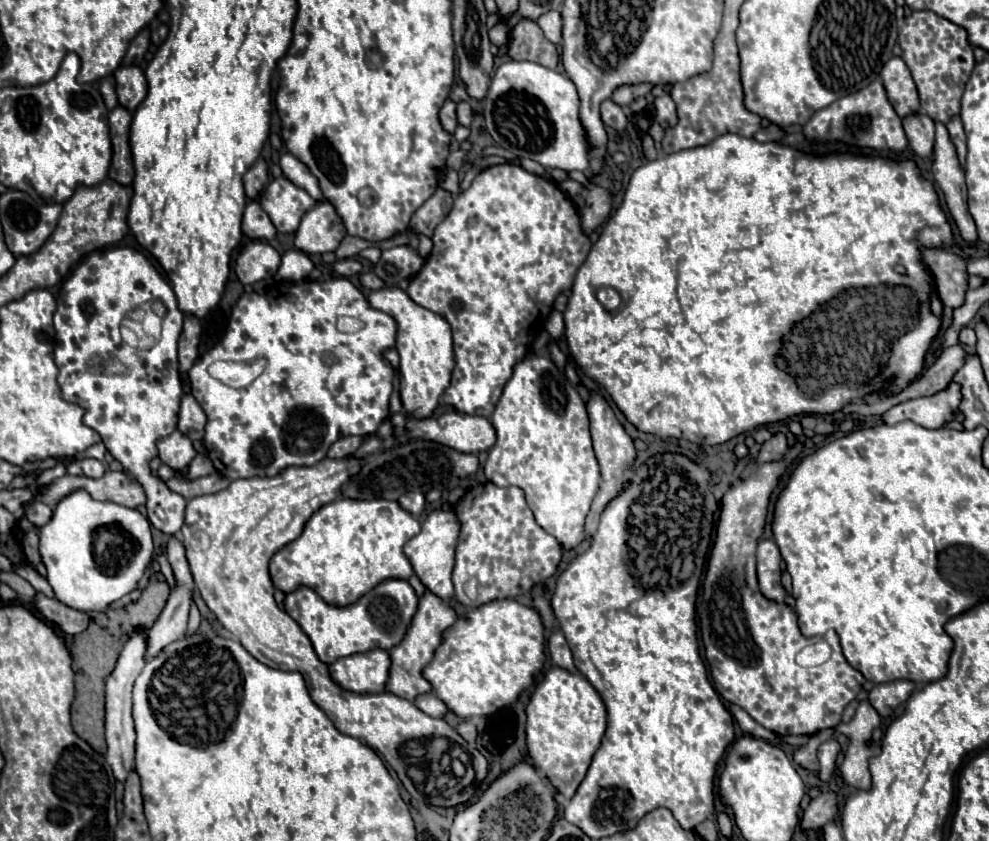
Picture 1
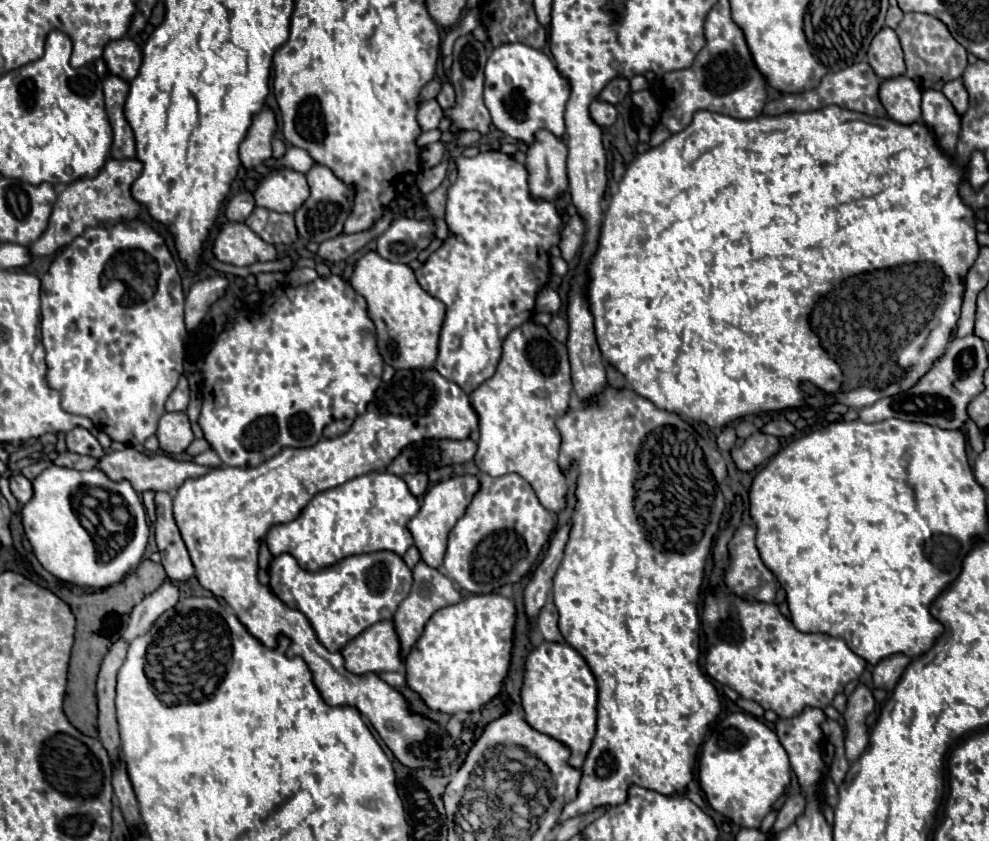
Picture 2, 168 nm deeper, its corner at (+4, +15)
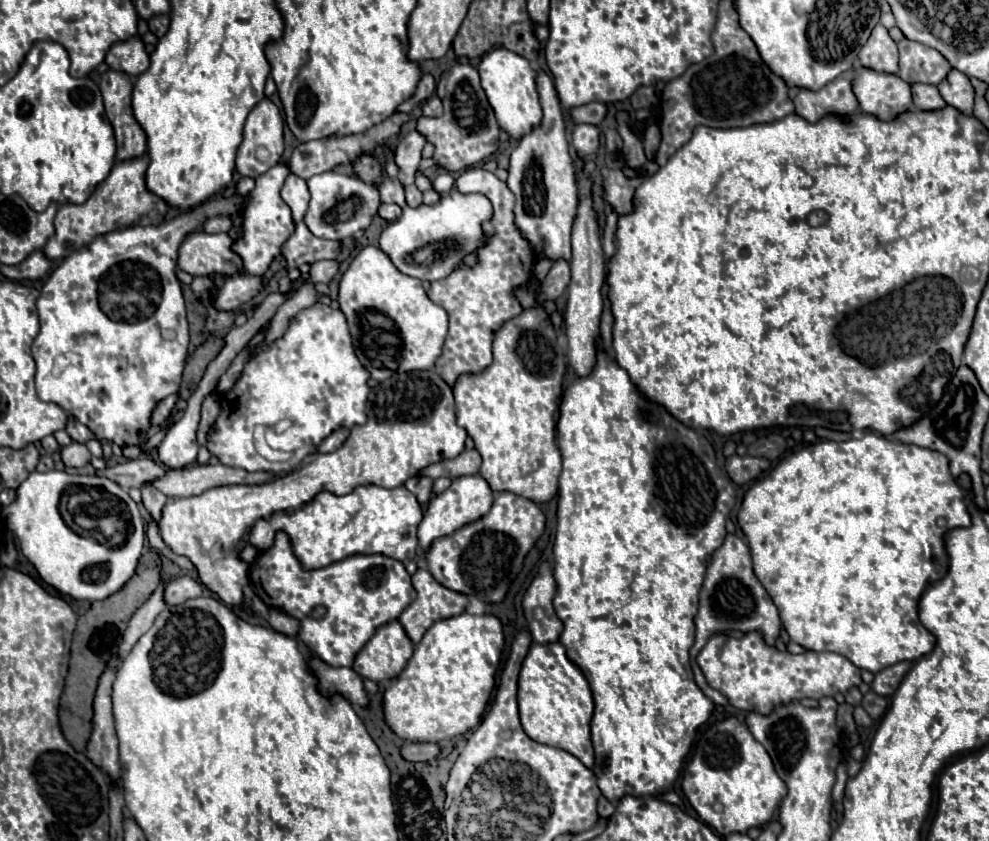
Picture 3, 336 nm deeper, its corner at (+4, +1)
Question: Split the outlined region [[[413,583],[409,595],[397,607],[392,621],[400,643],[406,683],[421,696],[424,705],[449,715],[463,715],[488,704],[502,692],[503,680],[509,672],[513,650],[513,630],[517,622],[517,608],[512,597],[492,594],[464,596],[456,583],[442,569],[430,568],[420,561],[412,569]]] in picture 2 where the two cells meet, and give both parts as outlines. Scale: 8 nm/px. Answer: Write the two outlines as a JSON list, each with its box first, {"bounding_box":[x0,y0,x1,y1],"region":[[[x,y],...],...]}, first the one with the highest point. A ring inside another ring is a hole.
[{"bounding_box":[392,561,463,661],"region":[[[420,561],[412,569],[413,583],[409,595],[401,601],[397,607],[392,621],[400,643],[401,661],[405,661],[411,652],[414,644],[423,635],[423,629],[427,625],[429,618],[440,608],[452,606],[463,599],[463,592],[457,587],[456,583],[446,576],[442,569],[430,568],[425,562]]]},{"bounding_box":[404,594,517,715],"region":[[[467,594],[457,604],[440,608],[429,618],[423,635],[411,648],[404,663],[406,683],[421,696],[424,705],[449,715],[463,715],[488,704],[502,692],[503,680],[509,672],[513,650],[513,630],[517,622],[517,608],[512,597],[492,594]]]}]

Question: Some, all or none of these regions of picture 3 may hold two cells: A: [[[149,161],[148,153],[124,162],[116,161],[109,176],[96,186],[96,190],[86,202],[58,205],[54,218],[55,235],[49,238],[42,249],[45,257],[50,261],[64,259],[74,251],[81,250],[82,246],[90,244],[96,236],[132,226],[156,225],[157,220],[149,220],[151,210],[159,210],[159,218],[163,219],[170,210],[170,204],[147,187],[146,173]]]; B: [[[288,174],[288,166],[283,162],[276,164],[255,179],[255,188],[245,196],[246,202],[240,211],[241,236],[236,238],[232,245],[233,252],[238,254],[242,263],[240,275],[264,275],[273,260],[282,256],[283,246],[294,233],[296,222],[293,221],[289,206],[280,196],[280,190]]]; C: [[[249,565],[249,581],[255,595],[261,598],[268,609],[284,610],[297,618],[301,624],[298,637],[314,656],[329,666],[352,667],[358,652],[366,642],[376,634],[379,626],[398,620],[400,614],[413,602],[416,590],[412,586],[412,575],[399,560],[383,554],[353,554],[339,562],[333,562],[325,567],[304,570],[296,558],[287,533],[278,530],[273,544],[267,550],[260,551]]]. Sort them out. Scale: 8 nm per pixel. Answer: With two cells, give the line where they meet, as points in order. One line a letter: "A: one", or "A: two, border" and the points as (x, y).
A: one
B: one
C: one

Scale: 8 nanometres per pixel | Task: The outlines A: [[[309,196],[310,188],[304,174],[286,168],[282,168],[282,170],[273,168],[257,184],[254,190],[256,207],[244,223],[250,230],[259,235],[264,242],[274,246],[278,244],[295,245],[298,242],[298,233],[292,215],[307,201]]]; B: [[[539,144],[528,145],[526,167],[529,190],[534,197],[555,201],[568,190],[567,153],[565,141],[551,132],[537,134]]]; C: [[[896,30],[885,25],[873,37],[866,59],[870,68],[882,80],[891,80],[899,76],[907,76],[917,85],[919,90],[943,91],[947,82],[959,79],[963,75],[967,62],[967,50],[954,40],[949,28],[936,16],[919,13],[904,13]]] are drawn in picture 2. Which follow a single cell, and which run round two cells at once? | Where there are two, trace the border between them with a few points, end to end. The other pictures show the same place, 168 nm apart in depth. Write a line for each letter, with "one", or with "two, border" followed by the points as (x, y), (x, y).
A: two, border (256, 207), (267, 207), (291, 215)
B: one
C: two, border (893, 31), (896, 33), (903, 53), (906, 68), (904, 75)

